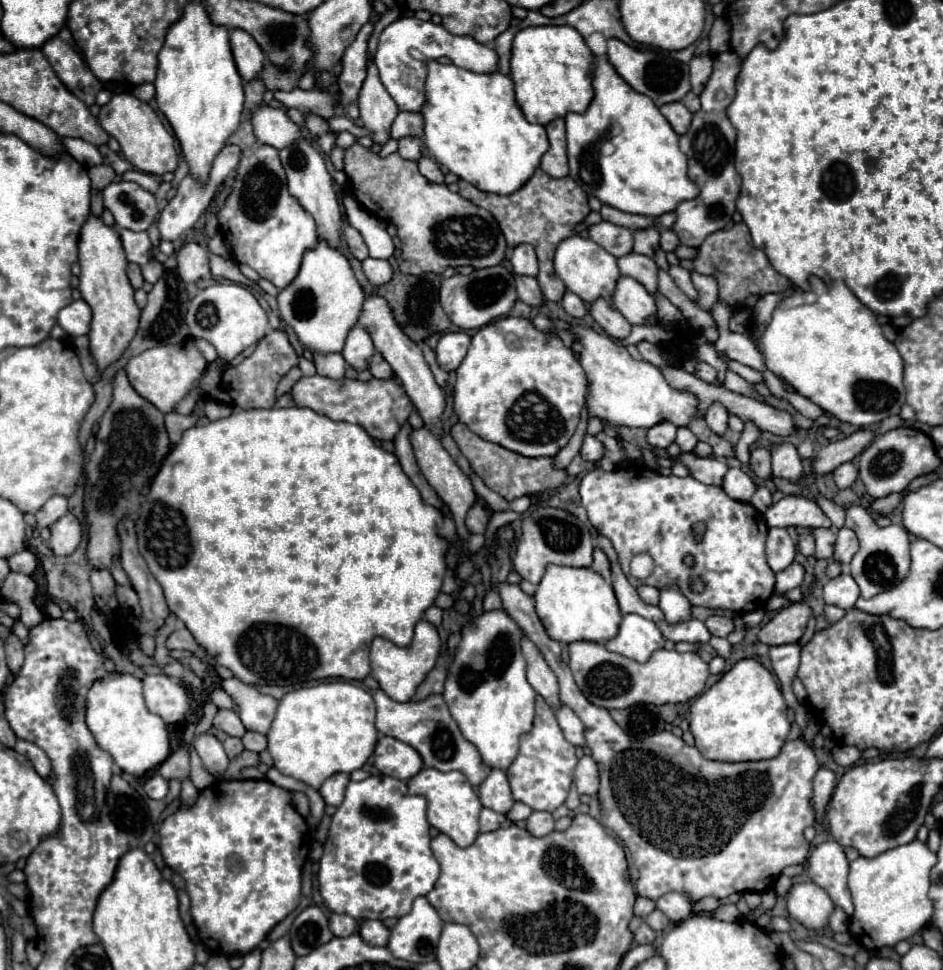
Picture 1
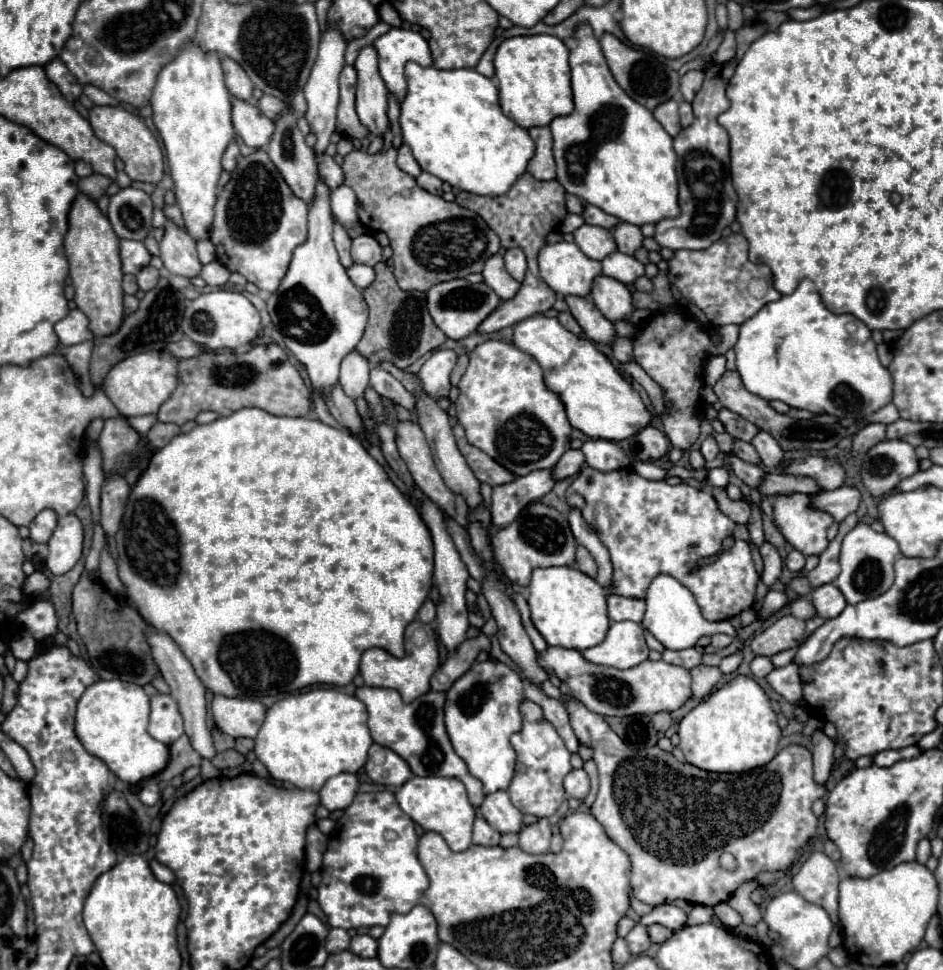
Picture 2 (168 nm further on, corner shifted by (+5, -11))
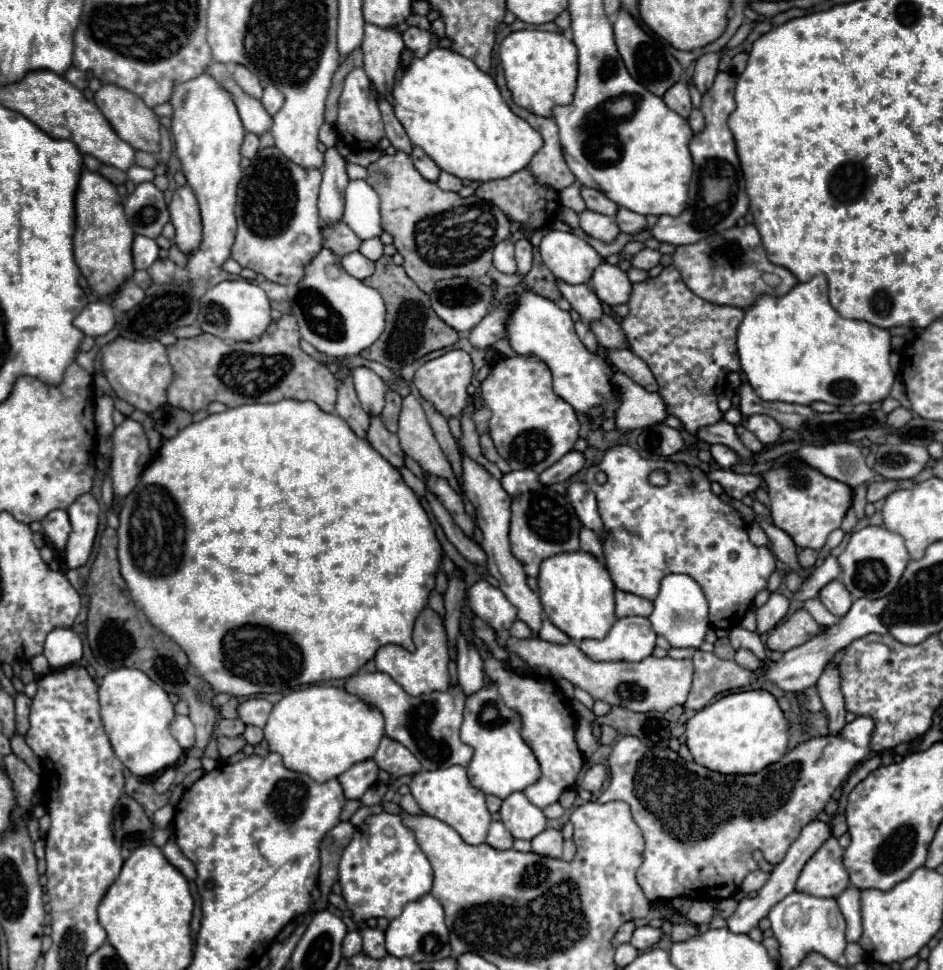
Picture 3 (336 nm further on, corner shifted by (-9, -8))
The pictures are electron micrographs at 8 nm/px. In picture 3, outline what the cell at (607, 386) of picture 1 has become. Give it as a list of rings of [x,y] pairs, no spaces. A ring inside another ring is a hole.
[[[522,292],[518,306],[514,308],[508,320],[508,338],[516,354],[534,354],[544,360],[554,378],[554,392],[564,398],[576,412],[588,414],[592,406],[604,406],[604,430],[614,430],[616,422],[612,422],[612,410],[620,406],[620,394],[612,390],[612,366],[606,358],[596,352],[590,352],[574,330],[574,320],[570,312],[558,308],[548,298],[542,298],[534,292]]]

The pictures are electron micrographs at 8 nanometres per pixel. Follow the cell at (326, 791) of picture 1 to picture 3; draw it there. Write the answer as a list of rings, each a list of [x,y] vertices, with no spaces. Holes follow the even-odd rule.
[[[366,760],[360,764],[354,764],[350,770],[340,774],[338,782],[342,784],[344,796],[348,800],[358,800],[362,794],[378,780],[378,766],[374,760]]]

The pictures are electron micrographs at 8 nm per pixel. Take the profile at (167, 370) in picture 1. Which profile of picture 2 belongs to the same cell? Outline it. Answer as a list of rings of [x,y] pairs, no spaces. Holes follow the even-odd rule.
[[[146,351],[138,355],[130,355],[122,361],[118,361],[108,375],[104,377],[104,393],[114,403],[114,407],[124,415],[150,415],[158,413],[158,407],[170,393],[174,391],[174,385],[178,383],[178,369],[176,369],[176,357],[172,357],[166,351]]]

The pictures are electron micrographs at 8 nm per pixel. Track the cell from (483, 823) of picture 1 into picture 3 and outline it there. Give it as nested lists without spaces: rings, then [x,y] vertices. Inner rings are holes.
[[[494,820],[490,824],[486,844],[490,844],[496,850],[508,850],[508,848],[512,848],[512,842],[514,842],[514,838],[512,838],[512,834],[508,834],[504,824],[500,820]]]

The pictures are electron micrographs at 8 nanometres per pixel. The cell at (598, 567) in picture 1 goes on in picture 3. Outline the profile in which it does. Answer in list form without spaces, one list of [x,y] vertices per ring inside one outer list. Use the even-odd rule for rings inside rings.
[[[582,528],[582,532],[580,532],[580,550],[596,556],[596,558],[604,564],[604,548],[602,548],[602,542],[600,542],[600,538],[598,538],[592,530],[588,530],[588,528]]]

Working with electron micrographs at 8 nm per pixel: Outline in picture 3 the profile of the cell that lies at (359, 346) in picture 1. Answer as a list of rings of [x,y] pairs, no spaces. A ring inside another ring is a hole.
[[[368,366],[354,368],[352,380],[354,380],[354,388],[356,388],[356,394],[358,394],[362,408],[368,414],[378,416],[384,408],[384,394],[388,390],[384,380],[376,372],[372,372]]]

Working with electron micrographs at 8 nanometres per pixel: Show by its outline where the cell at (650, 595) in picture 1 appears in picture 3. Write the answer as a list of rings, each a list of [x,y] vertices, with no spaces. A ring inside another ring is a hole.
[[[618,590],[616,592],[616,616],[626,618],[626,616],[650,616],[652,614],[652,602],[646,598],[640,598],[636,594],[628,594]]]

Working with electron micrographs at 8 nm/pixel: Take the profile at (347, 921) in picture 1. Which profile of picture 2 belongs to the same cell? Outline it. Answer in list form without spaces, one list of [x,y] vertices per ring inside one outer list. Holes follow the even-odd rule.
[[[330,929],[328,937],[326,937],[326,951],[328,953],[346,951],[348,945],[350,945],[350,935],[346,933],[346,929]]]

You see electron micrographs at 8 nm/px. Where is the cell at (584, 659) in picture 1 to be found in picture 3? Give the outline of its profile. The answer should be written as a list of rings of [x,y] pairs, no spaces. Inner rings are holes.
[[[508,638],[506,650],[522,658],[538,676],[560,680],[566,678],[574,686],[586,690],[594,700],[604,700],[610,706],[622,706],[632,712],[666,712],[676,704],[684,704],[692,686],[694,666],[690,660],[674,660],[670,656],[648,656],[642,662],[594,662],[576,642],[552,644],[542,638]]]

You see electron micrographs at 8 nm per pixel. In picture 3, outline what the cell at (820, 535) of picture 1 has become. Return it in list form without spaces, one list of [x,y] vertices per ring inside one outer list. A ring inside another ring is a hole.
[[[792,460],[784,468],[774,468],[766,476],[766,484],[770,488],[770,510],[772,522],[788,532],[796,546],[820,550],[826,544],[830,532],[840,528],[842,518],[852,506],[852,488],[822,476],[818,470],[808,468],[806,464]]]

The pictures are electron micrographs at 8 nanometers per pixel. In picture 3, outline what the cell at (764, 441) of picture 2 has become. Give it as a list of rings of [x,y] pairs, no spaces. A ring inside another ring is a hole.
[[[760,414],[750,416],[744,426],[748,430],[752,430],[762,444],[776,444],[780,440],[780,436],[782,436],[782,428],[770,416],[760,416]]]

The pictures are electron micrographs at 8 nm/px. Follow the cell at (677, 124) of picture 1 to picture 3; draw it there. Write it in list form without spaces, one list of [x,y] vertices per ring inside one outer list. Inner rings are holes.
[[[678,82],[676,86],[672,86],[672,88],[662,96],[662,100],[664,100],[664,104],[666,104],[670,110],[678,112],[678,114],[684,116],[684,118],[688,118],[690,112],[692,112],[692,102],[690,102],[690,94],[688,94],[686,82]]]

